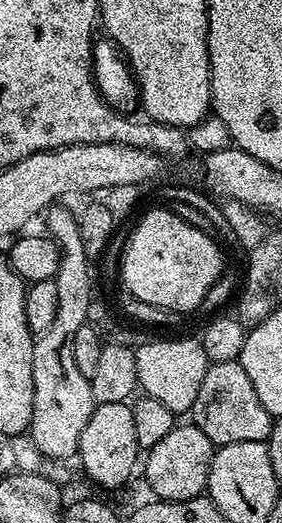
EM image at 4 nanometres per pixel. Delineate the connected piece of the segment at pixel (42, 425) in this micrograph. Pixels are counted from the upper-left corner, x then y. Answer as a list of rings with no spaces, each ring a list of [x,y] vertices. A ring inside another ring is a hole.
[[[63,205],[52,206],[45,215],[46,230],[59,246],[59,268],[54,278],[57,285],[57,317],[53,317],[53,325],[49,325],[49,329],[45,329],[33,345],[33,417],[29,437],[45,457],[68,461],[78,456],[81,433],[85,425],[89,425],[89,417],[97,406],[91,380],[81,373],[81,369],[77,369],[77,361],[73,361],[73,337],[77,337],[77,329],[87,323],[86,314],[93,298],[92,260],[85,253],[76,212],[59,206]]]

